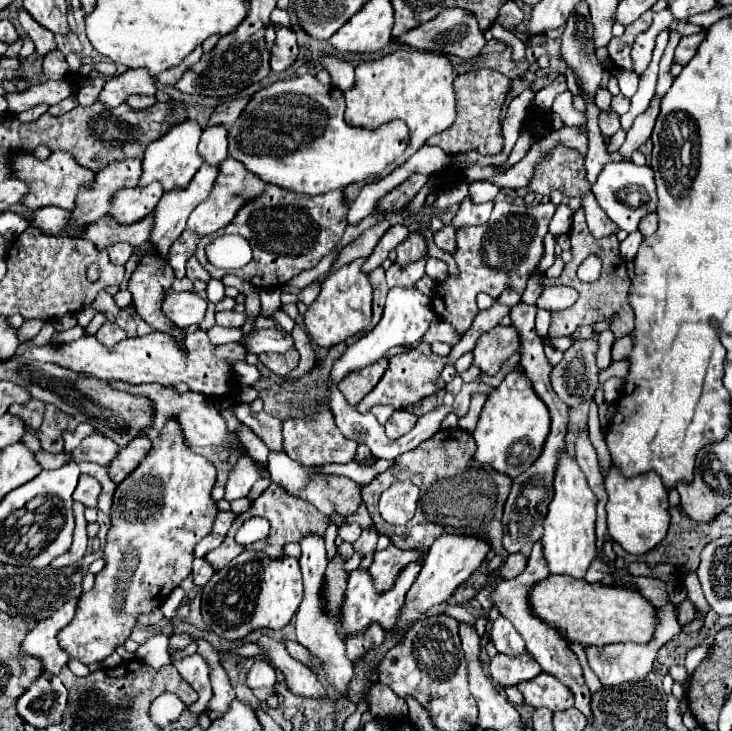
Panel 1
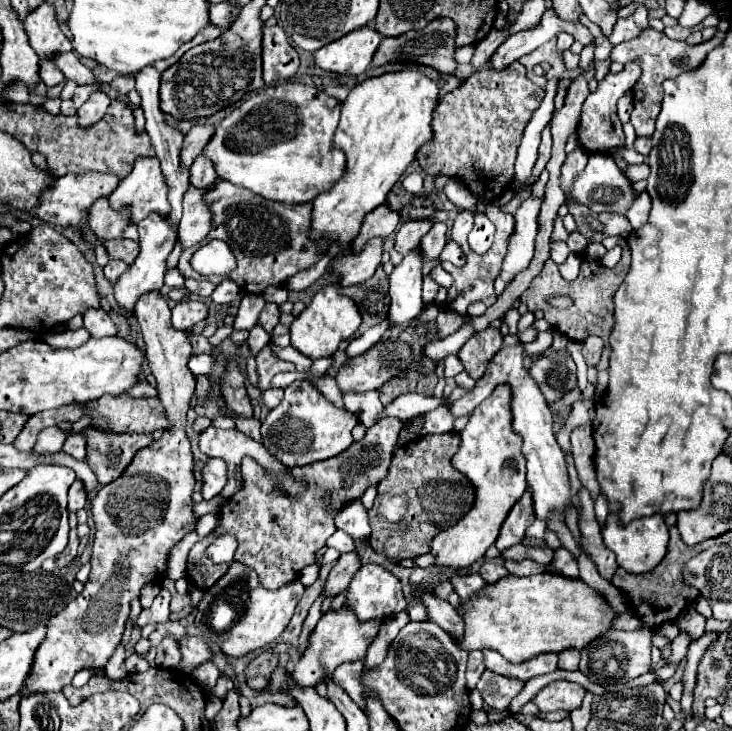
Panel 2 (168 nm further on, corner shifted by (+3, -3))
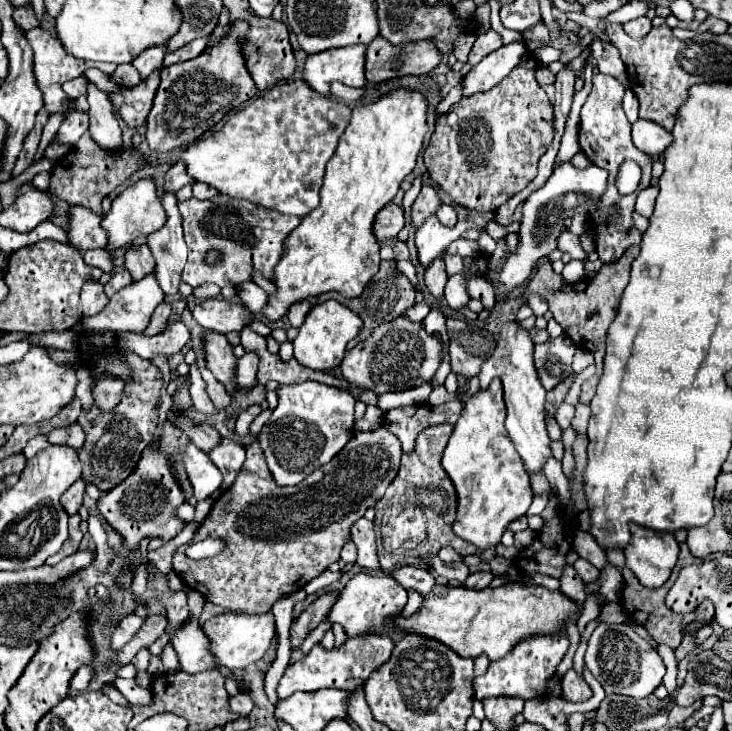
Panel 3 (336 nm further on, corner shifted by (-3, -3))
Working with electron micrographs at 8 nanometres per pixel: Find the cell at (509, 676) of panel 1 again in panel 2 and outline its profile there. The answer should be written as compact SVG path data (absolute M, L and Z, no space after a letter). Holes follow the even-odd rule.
M489 670L483 672L477 690L481 692L485 704L493 710L507 710L509 702L523 690L523 682L517 682L515 678L501 678L499 674L489 674Z

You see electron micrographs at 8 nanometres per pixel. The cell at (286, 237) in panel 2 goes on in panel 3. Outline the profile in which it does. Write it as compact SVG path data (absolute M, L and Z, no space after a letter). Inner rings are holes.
M219 194L211 200L197 200L191 198L187 202L179 202L183 214L183 232L185 242L189 246L189 258L183 270L183 282L191 284L193 288L201 284L217 284L217 286L233 286L247 282L253 278L255 272L261 272L267 280L273 280L275 266L283 256L283 242L285 238L301 224L301 218L279 214L277 210L263 210L247 200L227 198ZM209 248L217 248L223 252L223 262L215 268L203 262L205 252Z

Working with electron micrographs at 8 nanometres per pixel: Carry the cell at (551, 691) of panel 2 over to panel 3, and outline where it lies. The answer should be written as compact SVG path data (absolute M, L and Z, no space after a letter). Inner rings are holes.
M569 670L561 678L561 696L567 702L585 702L593 696L593 692L591 692L589 684L575 670Z

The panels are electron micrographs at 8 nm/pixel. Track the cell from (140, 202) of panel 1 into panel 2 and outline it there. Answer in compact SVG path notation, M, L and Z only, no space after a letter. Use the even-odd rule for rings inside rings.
M99 198L89 208L89 228L99 240L115 240L121 236L121 230L129 224L125 214L117 214L107 198Z

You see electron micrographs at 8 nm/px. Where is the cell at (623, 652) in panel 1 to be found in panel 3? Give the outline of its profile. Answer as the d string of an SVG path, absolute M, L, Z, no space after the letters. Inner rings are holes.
M599 624L587 642L585 666L601 684L605 684L605 692L631 698L653 694L665 676L665 664L657 650L627 624Z

